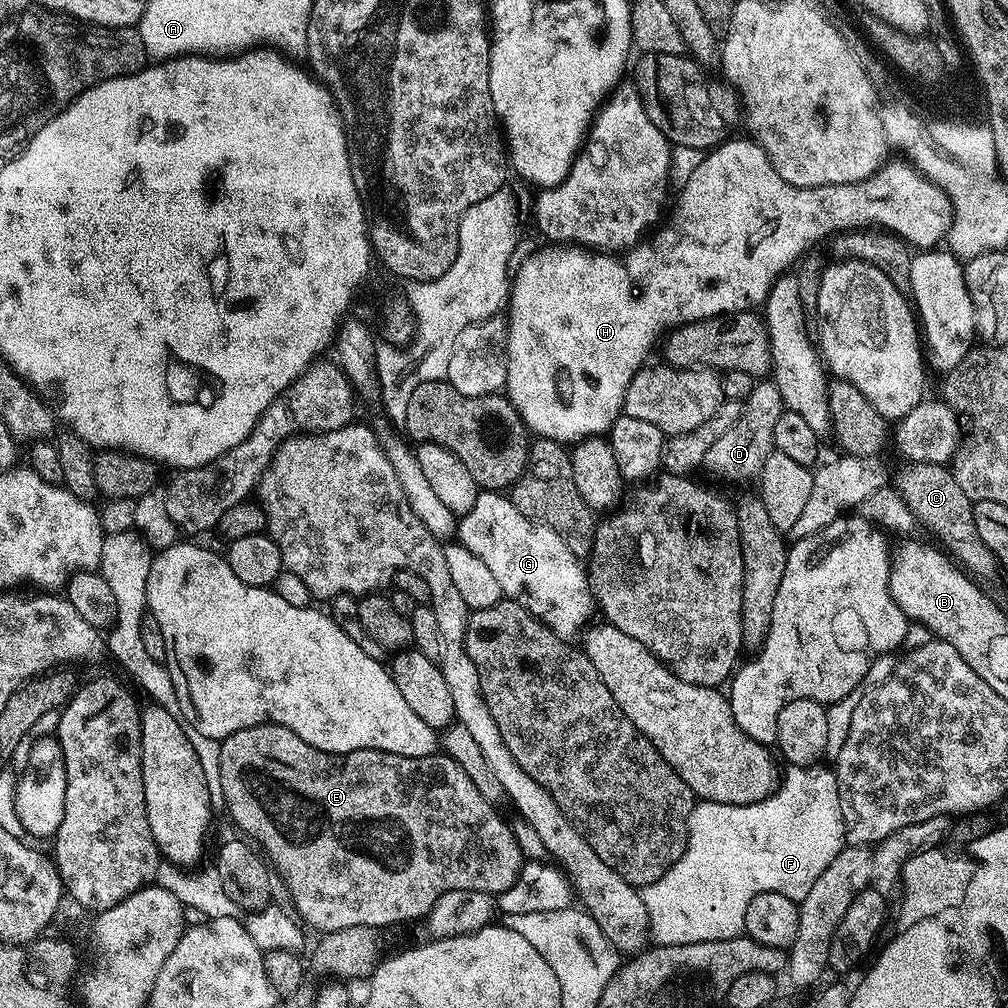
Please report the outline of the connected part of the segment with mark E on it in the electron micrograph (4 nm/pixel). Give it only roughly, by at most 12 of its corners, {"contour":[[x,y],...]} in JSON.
{"contour":[[220,741],[223,807],[320,934],[526,858],[445,754]]}

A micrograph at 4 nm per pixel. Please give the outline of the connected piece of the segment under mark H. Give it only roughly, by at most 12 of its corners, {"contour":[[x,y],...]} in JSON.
{"contour":[[755,140],[687,173],[651,238],[514,272],[506,395],[607,433],[656,335],[759,309],[827,236],[932,250],[907,159],[799,188]]}

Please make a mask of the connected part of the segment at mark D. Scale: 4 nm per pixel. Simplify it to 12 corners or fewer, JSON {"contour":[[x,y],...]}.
{"contour":[[771,379],[753,383],[703,471],[755,481],[785,411]]}

